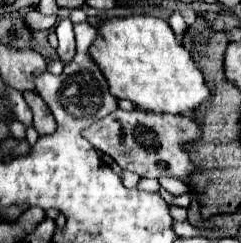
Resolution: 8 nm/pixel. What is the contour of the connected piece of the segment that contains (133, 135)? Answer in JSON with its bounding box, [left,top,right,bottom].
[85,109,201,181]

